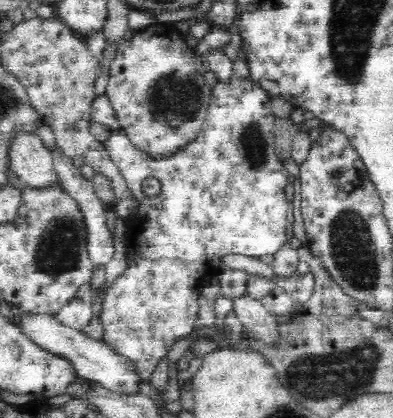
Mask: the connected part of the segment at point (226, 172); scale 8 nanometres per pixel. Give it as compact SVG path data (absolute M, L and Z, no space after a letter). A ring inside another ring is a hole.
M238 76L230 79L232 83L220 83L217 82L214 87L211 88L211 100L208 106L207 116L202 127L202 131L196 136L196 139L179 149L174 155L168 157L161 157L160 159L152 159L148 155L141 153L137 150L128 136L124 134L124 131L118 127L116 123L116 116L110 106L110 100L106 97L106 94L97 97L91 107L91 121L101 123L109 128L109 138L103 142L106 151L112 158L112 161L118 166L120 173L124 176L126 185L130 190L130 193L138 200L138 213L130 217L127 220L128 229L128 250L127 255L127 268L116 278L116 280L110 285L106 295L102 301L102 313L98 318L98 324L102 329L101 341L104 345L112 349L112 352L118 354L122 358L126 358L128 362L132 363L134 370L136 370L136 376L138 381L146 383L150 380L150 376L156 367L156 363L167 357L168 349L172 347L174 341L178 341L182 337L189 335L195 326L198 317L198 295L200 295L200 289L205 284L215 281L215 276L219 273L218 267L221 265L221 259L230 253L240 253L240 255L250 255L250 257L261 258L264 255L275 255L277 251L286 243L289 243L288 237L286 237L286 227L288 227L288 207L289 202L284 196L284 188L287 186L288 172L284 166L284 162L278 158L275 154L275 143L273 135L275 134L275 115L270 109L270 98L264 88L258 83L252 82L249 78L239 78ZM148 177L155 177L161 183L161 190L155 196L145 196L142 192L142 183L144 179Z

